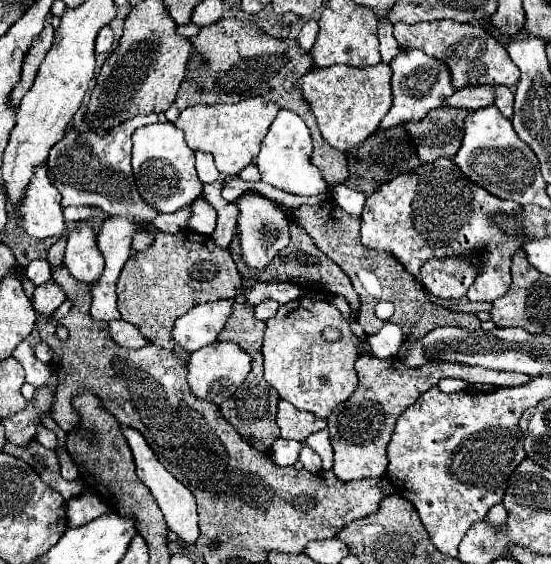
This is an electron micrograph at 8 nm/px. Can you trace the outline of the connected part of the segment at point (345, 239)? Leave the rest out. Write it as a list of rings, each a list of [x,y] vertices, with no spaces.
[[[326,201],[320,207],[304,205],[304,207],[296,209],[294,215],[296,215],[296,221],[312,237],[314,245],[328,259],[332,259],[336,265],[340,265],[340,269],[350,277],[350,281],[352,281],[352,285],[362,301],[358,323],[362,325],[366,335],[378,333],[380,327],[384,325],[384,321],[380,321],[374,315],[374,305],[378,301],[392,301],[394,303],[396,311],[390,317],[390,323],[396,323],[404,331],[404,337],[410,341],[420,339],[430,329],[444,327],[444,325],[452,325],[452,327],[461,327],[462,329],[480,329],[480,319],[476,315],[456,313],[456,311],[450,311],[450,309],[444,309],[444,307],[432,303],[428,299],[428,293],[422,289],[422,285],[418,285],[418,281],[410,273],[406,273],[406,269],[392,255],[388,255],[388,253],[380,255],[378,251],[370,251],[370,249],[362,247],[360,245],[360,217],[344,213],[334,201]]]

